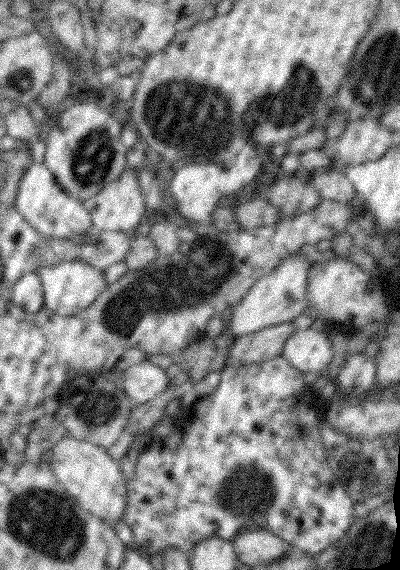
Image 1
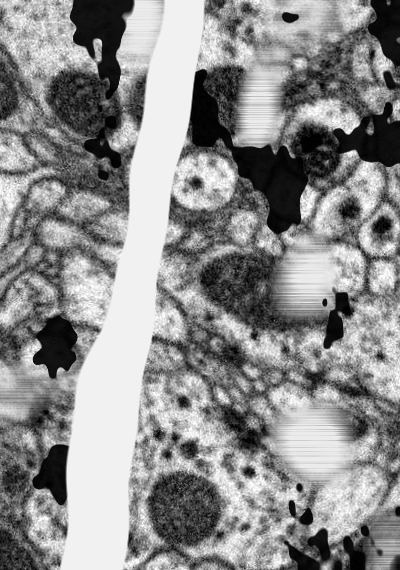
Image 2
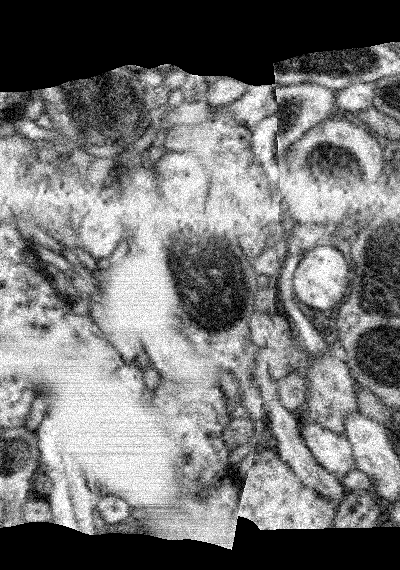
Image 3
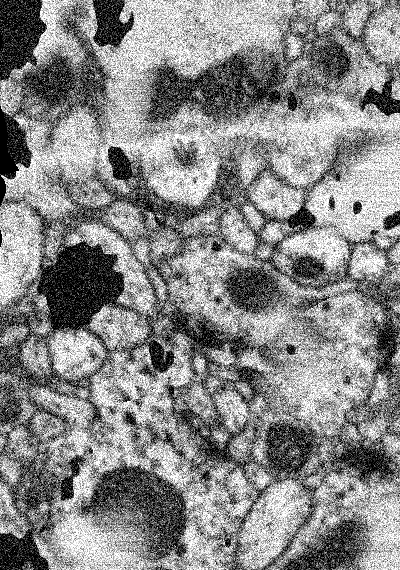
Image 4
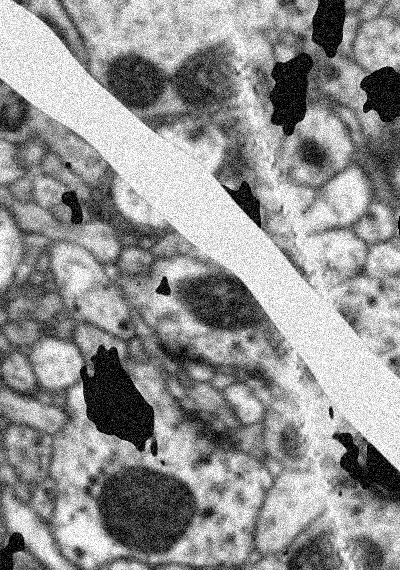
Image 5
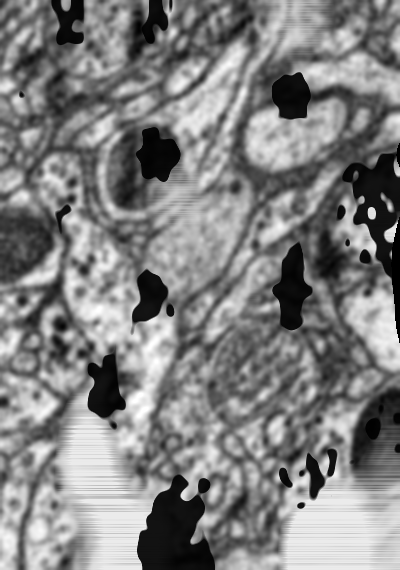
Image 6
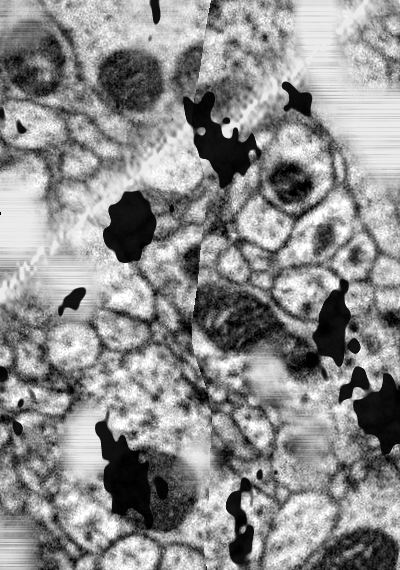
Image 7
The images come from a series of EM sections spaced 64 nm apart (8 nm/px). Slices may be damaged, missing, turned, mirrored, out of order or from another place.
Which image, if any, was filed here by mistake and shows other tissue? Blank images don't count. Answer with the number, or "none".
6

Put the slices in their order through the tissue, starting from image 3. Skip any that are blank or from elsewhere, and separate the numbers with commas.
3, 1, 2, 7, 5, 4

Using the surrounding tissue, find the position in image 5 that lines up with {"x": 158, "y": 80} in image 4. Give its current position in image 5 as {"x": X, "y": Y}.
{"x": 139, "y": 67}

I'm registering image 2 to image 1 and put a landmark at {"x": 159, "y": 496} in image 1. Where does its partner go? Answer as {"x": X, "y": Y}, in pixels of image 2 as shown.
{"x": 273, "y": 514}

